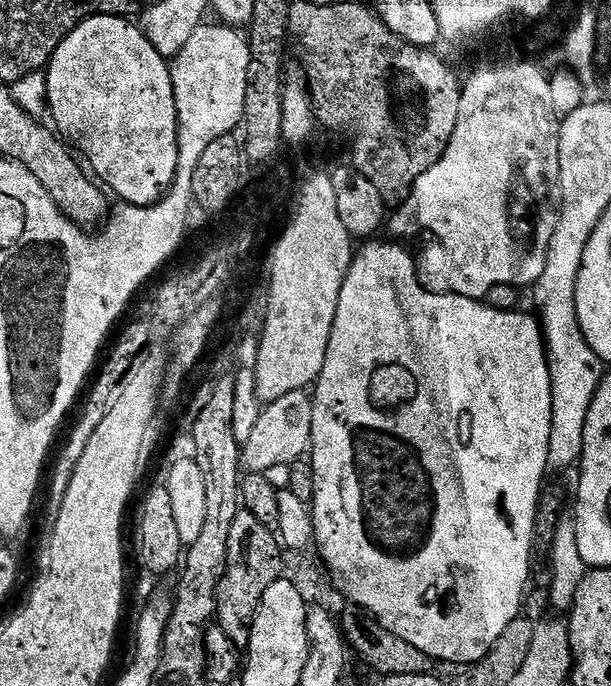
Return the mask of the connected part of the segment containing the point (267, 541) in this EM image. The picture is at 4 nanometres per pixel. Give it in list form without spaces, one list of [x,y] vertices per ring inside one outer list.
[[[240,511],[234,518],[234,527],[230,529],[230,542],[226,546],[226,570],[222,574],[222,582],[216,595],[215,623],[223,628],[224,633],[237,642],[246,642],[252,633],[254,618],[258,614],[258,606],[262,602],[262,594],[266,594],[266,586],[274,586],[274,582],[285,575],[282,545],[273,529],[262,526],[254,514]]]

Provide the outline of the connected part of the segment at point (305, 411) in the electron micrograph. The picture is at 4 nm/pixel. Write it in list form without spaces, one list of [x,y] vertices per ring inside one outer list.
[[[307,391],[291,392],[274,402],[264,404],[260,409],[258,423],[250,438],[242,445],[242,464],[248,472],[271,473],[271,468],[283,469],[301,459],[309,451],[312,443],[312,423],[314,406],[312,396]]]

